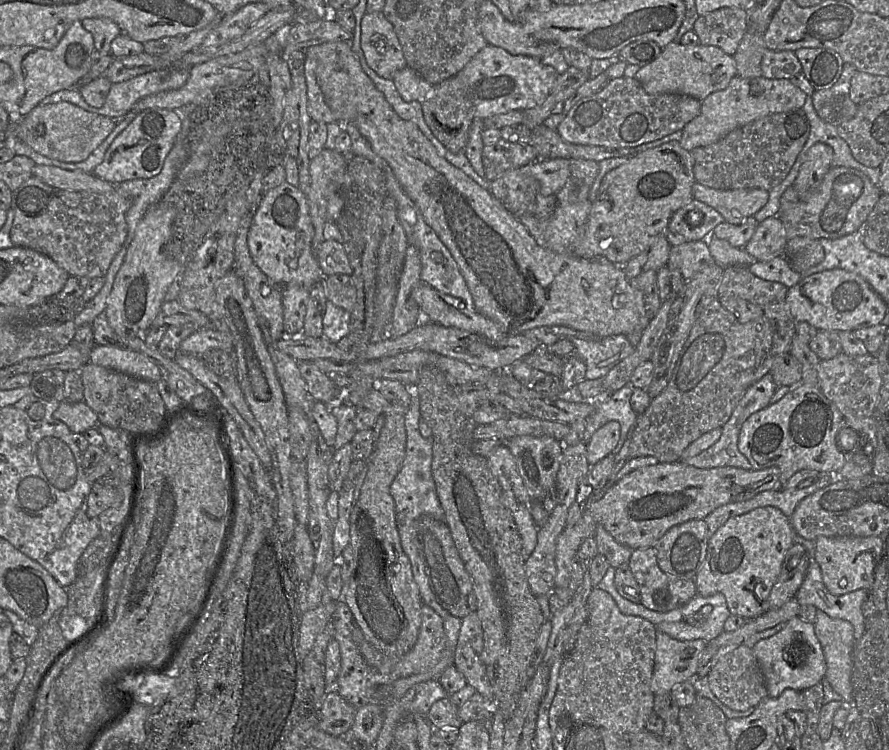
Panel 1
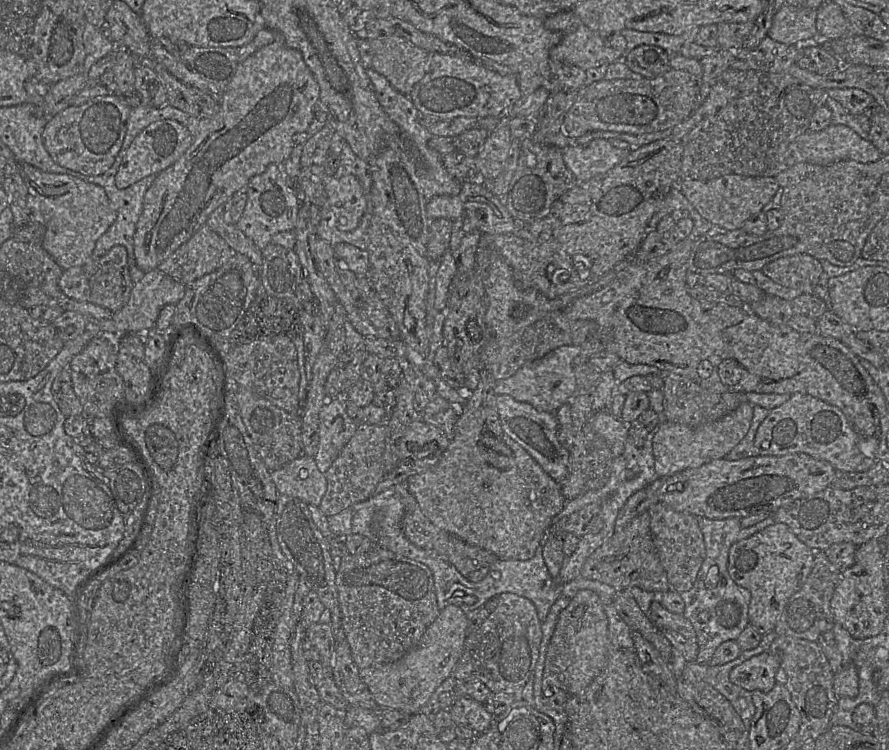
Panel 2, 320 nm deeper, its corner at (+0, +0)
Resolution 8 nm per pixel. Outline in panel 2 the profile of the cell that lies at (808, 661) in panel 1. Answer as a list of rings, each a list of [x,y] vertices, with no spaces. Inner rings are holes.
[[[766,651],[753,656],[735,667],[730,672],[730,681],[750,692],[770,692],[776,681],[776,674],[780,667],[780,658]]]

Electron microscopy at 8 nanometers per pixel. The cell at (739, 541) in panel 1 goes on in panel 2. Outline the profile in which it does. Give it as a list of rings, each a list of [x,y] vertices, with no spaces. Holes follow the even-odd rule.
[[[777,523],[734,543],[729,550],[728,573],[733,581],[750,591],[749,624],[761,635],[773,631],[788,599],[805,583],[813,568],[816,552],[800,541],[784,523]]]

